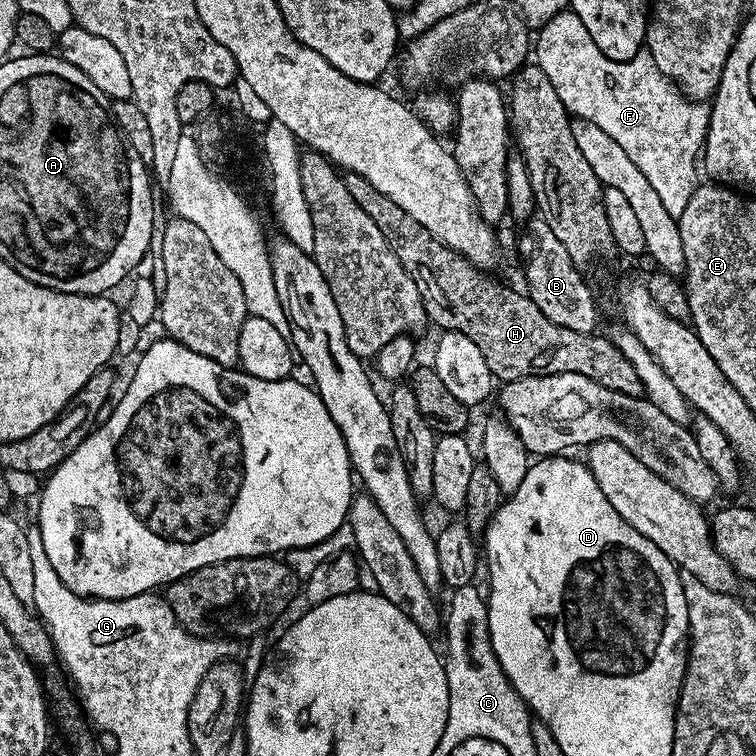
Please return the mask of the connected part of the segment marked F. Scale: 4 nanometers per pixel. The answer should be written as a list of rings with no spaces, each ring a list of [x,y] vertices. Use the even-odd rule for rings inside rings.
[[[571,10],[560,12],[550,22],[539,29],[534,40],[534,60],[541,70],[550,78],[554,90],[558,90],[558,98],[566,106],[573,117],[593,123],[610,134],[623,150],[626,150],[634,165],[646,174],[646,179],[654,186],[658,198],[666,206],[669,215],[679,218],[682,210],[686,210],[686,202],[698,187],[698,157],[701,155],[704,139],[708,133],[707,103],[689,100],[677,85],[673,84],[654,62],[654,58],[646,50],[641,50],[629,60],[611,60],[590,38],[586,26],[582,26],[582,18]]]

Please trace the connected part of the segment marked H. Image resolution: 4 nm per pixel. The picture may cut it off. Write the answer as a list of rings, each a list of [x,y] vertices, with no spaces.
[[[344,172],[343,177],[351,197],[382,230],[390,250],[397,255],[406,274],[414,278],[414,286],[418,286],[418,294],[422,294],[429,321],[433,325],[436,323],[440,330],[466,334],[482,350],[486,364],[497,381],[550,374],[582,374],[582,378],[598,382],[598,386],[606,386],[606,390],[644,396],[643,384],[634,366],[607,335],[578,334],[578,330],[566,330],[566,326],[550,322],[550,318],[546,318],[546,314],[542,314],[542,310],[538,310],[523,291],[515,292],[491,280],[487,271],[475,268],[469,260],[438,242],[426,226],[410,218],[410,214],[406,214],[402,206],[390,202],[386,194],[378,194],[366,178],[353,172]]]

